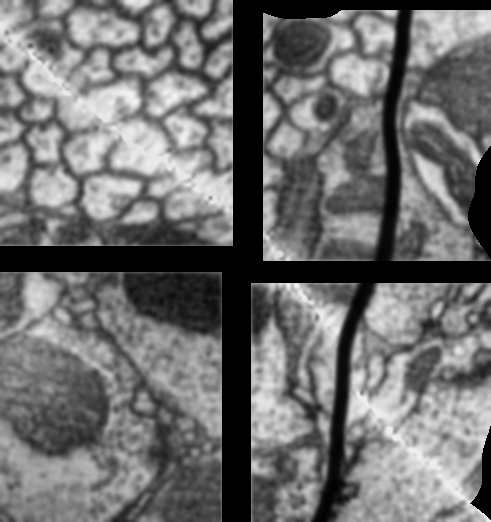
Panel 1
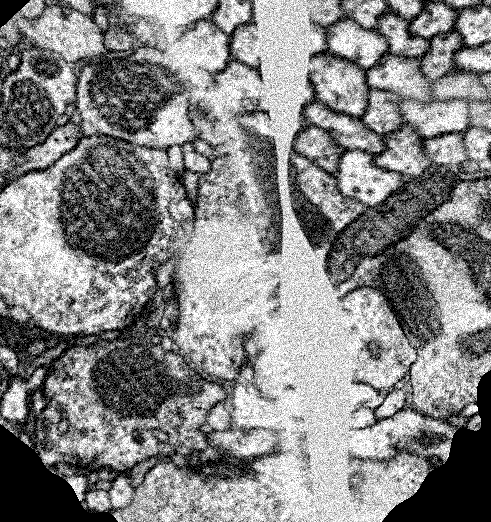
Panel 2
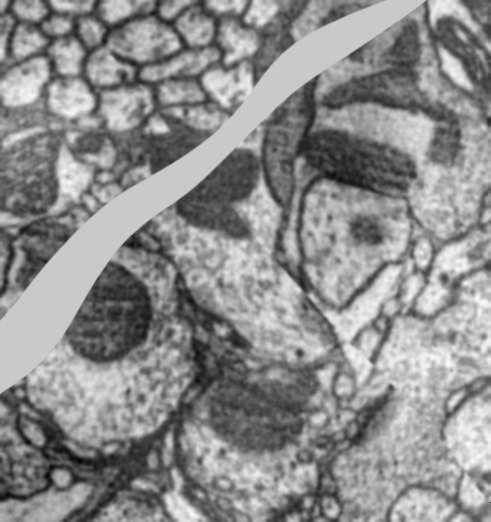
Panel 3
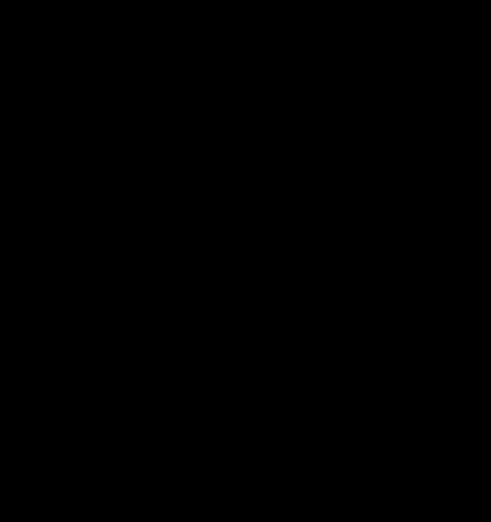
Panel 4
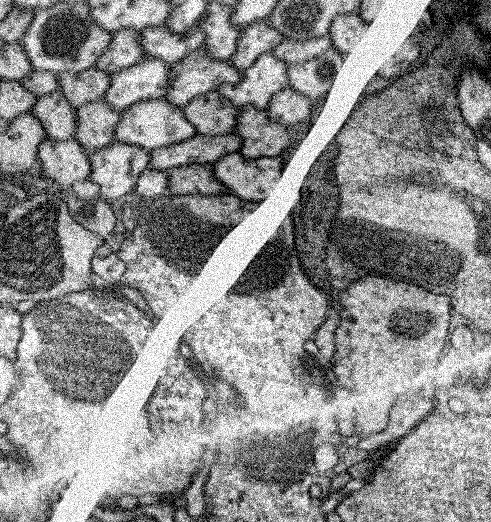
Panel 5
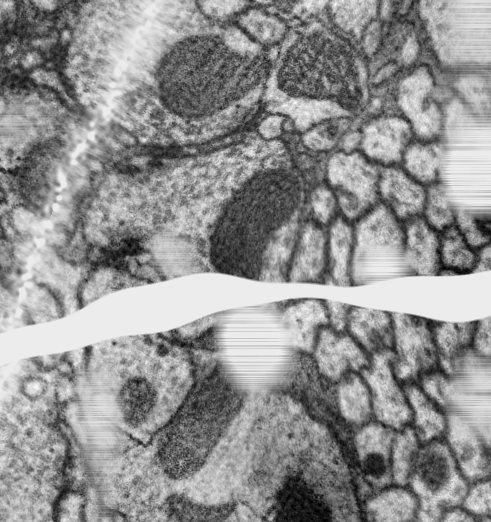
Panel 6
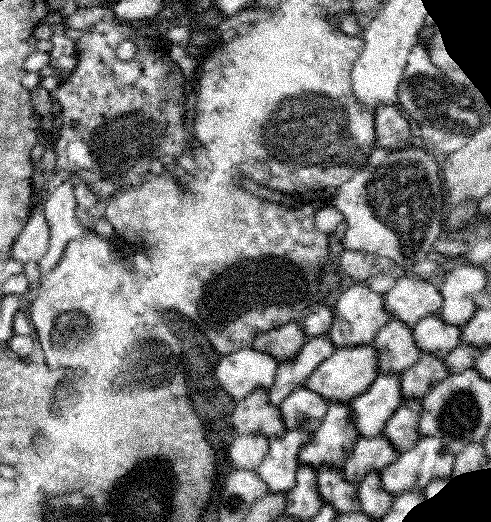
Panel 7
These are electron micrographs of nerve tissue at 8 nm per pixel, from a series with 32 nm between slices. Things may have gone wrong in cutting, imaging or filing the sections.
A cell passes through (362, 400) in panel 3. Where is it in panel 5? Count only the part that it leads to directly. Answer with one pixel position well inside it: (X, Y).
(411, 411)

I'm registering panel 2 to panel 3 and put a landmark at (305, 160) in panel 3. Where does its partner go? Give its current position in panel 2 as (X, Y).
(375, 264)

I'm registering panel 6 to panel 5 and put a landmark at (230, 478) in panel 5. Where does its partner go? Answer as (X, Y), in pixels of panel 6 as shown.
(49, 119)

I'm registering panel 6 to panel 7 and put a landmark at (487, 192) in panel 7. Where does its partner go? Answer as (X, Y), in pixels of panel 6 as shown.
(379, 8)

